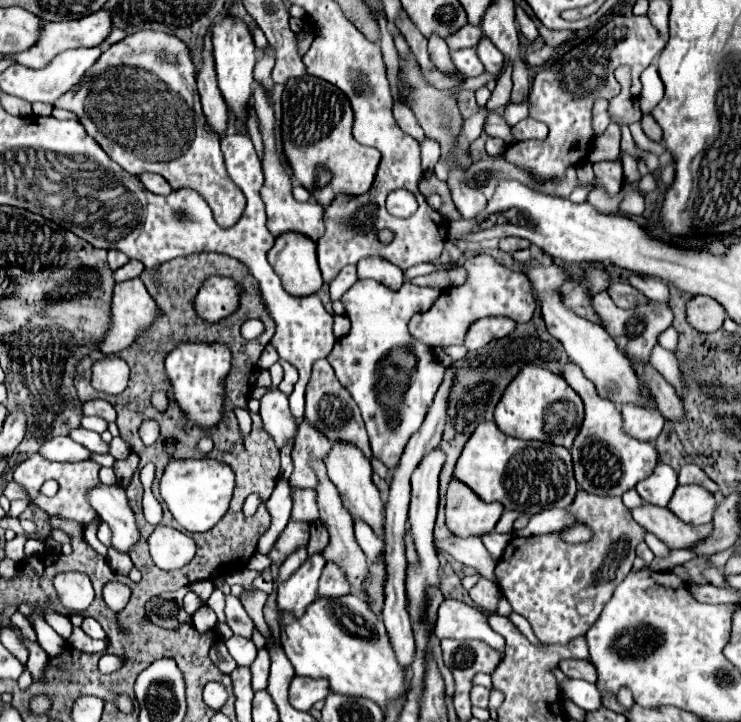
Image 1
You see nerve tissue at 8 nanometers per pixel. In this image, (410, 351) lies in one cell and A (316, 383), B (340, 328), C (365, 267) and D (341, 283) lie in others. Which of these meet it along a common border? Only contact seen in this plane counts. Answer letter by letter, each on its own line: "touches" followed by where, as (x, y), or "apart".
A: touches (355, 403)
B: touches (349, 328)
C: touches (383, 283)
D: touches (349, 289)

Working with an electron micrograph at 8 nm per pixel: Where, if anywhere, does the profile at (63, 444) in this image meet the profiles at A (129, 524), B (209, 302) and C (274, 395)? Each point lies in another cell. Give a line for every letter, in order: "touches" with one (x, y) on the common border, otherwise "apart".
A: apart
B: apart
C: apart

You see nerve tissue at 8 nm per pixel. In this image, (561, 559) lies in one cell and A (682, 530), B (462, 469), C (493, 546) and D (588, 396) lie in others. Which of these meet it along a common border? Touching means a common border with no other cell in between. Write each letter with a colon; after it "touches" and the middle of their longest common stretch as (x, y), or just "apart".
A: touches (637, 522)
B: touches (574, 498)
C: touches (505, 548)
D: touches (598, 495)

